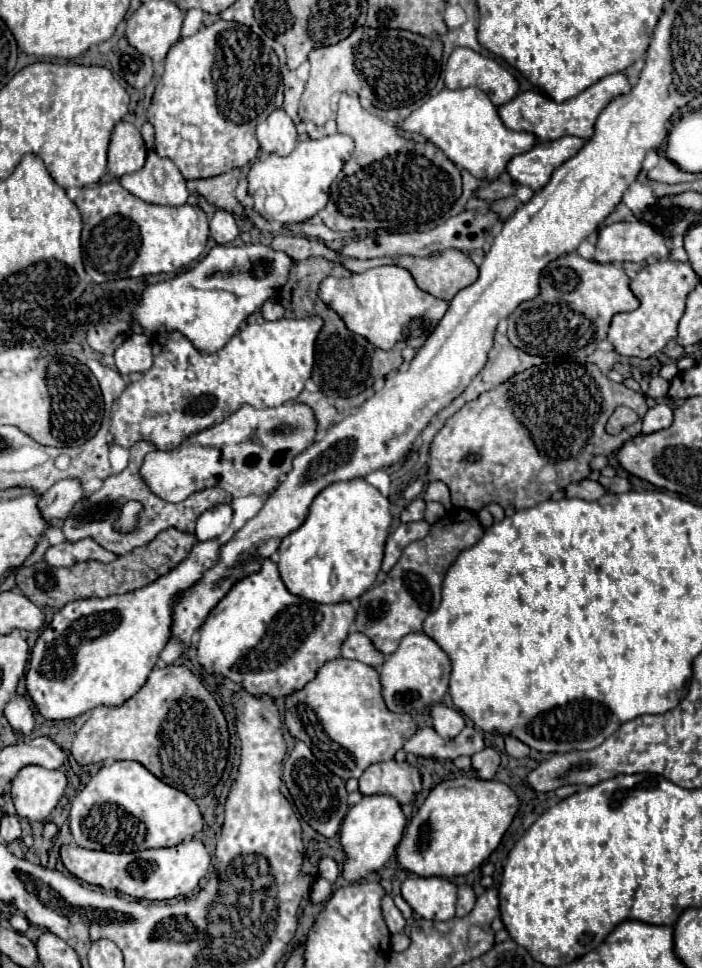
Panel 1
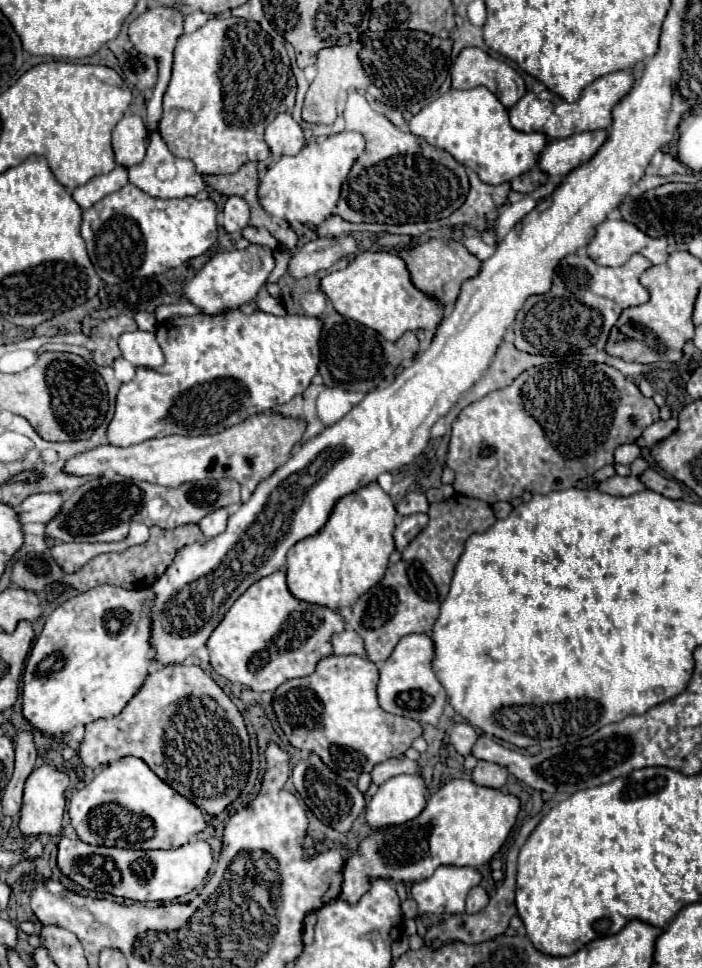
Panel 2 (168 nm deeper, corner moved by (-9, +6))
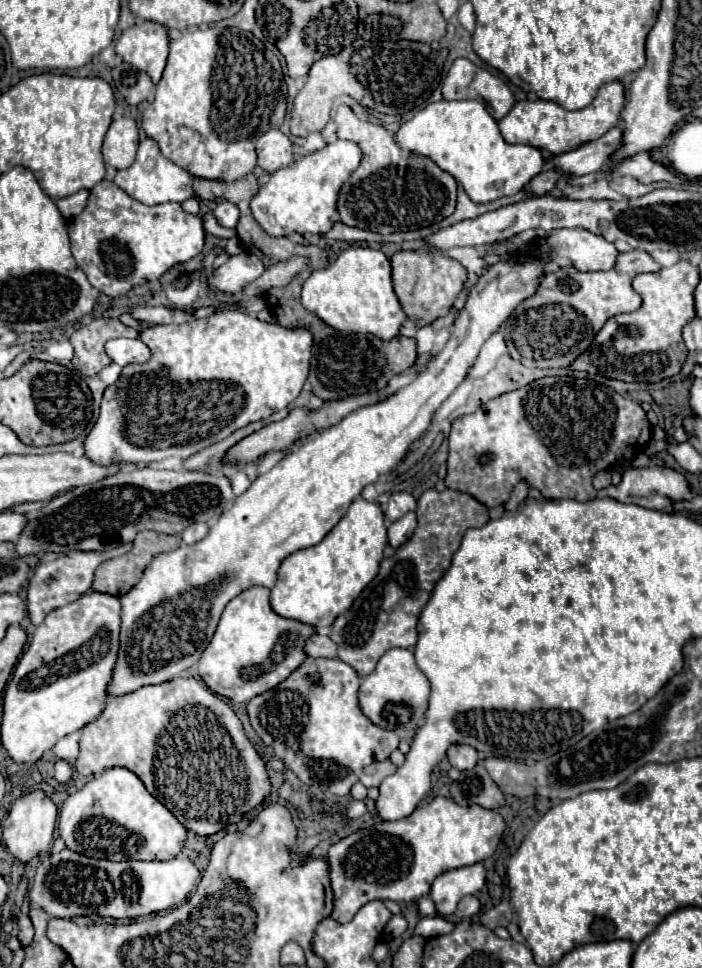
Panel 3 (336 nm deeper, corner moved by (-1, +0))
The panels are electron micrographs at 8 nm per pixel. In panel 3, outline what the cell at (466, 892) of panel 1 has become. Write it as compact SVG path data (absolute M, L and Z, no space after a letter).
M468 895L468 897L460 899L460 903L458 903L458 915L462 919L474 917L478 911L480 911L480 901L474 895Z

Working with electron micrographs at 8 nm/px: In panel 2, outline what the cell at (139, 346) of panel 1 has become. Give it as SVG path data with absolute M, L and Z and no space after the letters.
M132 331L132 333L124 333L118 339L122 357L126 361L130 361L132 365L140 367L160 367L164 363L164 355L162 349L154 337L154 333L150 331Z

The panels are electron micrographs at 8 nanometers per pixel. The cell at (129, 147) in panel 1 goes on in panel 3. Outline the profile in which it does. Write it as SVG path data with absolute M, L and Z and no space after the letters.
M120 117L114 119L102 145L104 163L112 169L126 169L134 163L138 149L138 127L134 119Z

